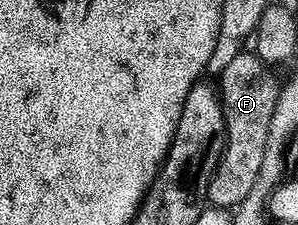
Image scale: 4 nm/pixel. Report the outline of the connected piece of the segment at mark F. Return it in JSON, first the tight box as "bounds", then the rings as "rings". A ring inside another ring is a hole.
{"bounds":[206,52,280,208],"rings":[[[243,52],[236,56],[236,60],[232,60],[232,64],[228,64],[228,68],[224,68],[224,72],[217,79],[216,89],[222,99],[226,125],[226,146],[206,189],[206,197],[211,206],[236,208],[246,199],[248,192],[252,192],[260,176],[260,164],[264,164],[264,148],[268,144],[268,124],[272,124],[272,108],[276,108],[280,89],[279,81],[274,80],[273,74],[275,73],[271,67],[263,64],[257,54]]]}

